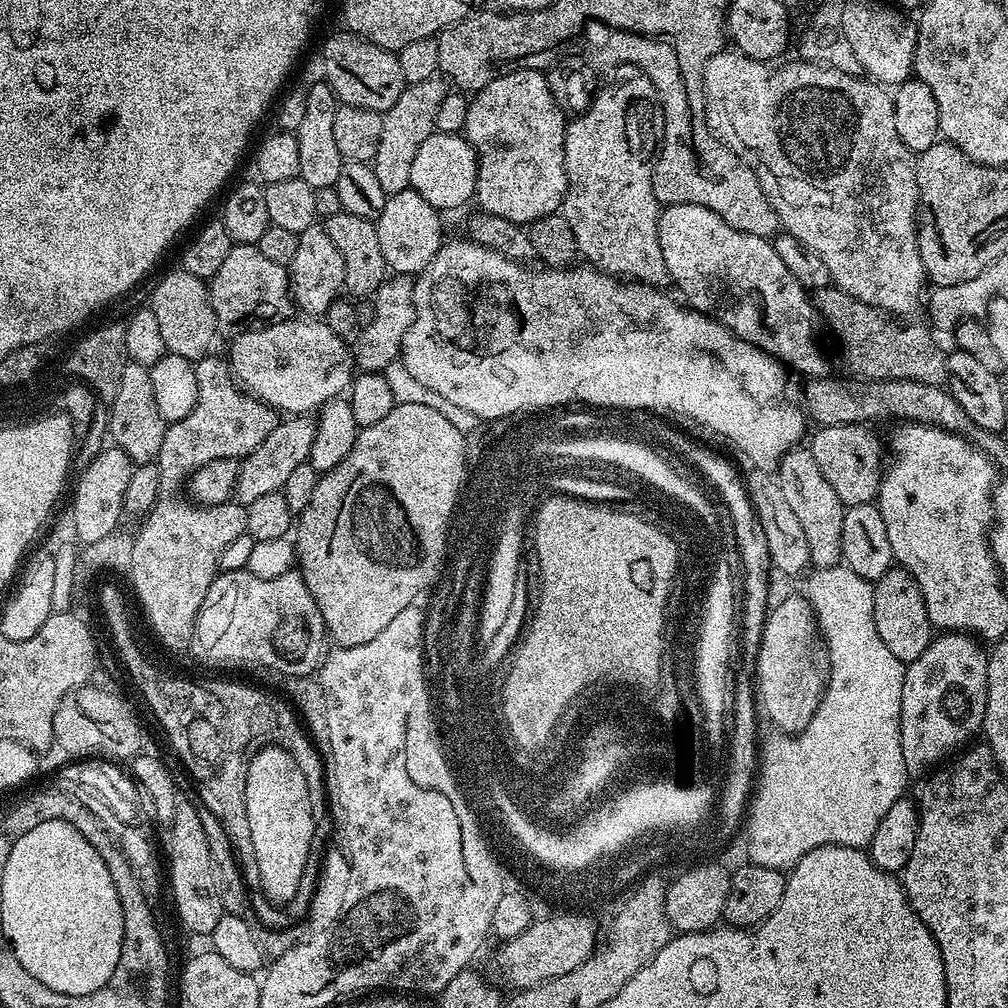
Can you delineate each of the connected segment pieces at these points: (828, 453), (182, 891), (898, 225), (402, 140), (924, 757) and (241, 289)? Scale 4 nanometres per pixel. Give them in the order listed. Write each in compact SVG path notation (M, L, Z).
M825 424L815 429L812 436L810 451L814 454L814 462L818 462L818 470L826 474L826 482L834 489L834 494L844 503L845 509L863 504L873 503L880 495L880 478L886 467L886 448L880 445L880 440L871 432L871 427L864 424Z
M181 799L177 803L176 809L174 810L174 818L172 823L167 825L166 832L168 832L168 872L172 875L172 900L176 903L176 916L180 919L180 924L188 932L197 932L198 935L207 937L214 930L214 926L218 926L221 916L225 915L224 907L220 905L220 899L216 893L215 886L212 885L211 869L208 867L210 863L210 846L206 846L206 830L202 830L202 818L198 818L198 810L196 804L193 801Z
M735 50L719 52L710 62L706 62L704 71L704 113L708 119L708 129L721 140L746 166L754 170L770 206L780 219L780 227L788 232L805 248L814 250L826 262L828 279L835 287L840 288L846 294L874 306L880 312L895 314L900 318L908 318L916 307L921 307L922 294L920 291L926 285L924 267L922 266L922 254L918 250L918 178L916 177L917 153L908 149L906 142L898 138L898 126L894 126L894 106L892 105L893 93L885 85L876 83L871 78L863 75L843 73L842 70L825 67L817 63L795 62L796 64L784 64L781 68L772 68L771 63L763 60L755 60L749 56L743 56Z
M435 76L423 82L405 85L398 101L386 113L383 113L383 130L378 150L372 161L373 168L386 196L400 193L411 187L411 163L418 152L419 146L435 131L434 119L439 103L449 92L447 81Z
M943 633L937 635L930 646L922 652L921 657L916 658L915 662L905 667L903 688L902 688L902 706L900 707L900 741L902 742L902 758L906 765L909 777L923 777L932 767L943 763L948 753L955 753L958 746L962 745L968 737L976 735L983 729L986 694L988 693L988 658L980 650L981 643L969 633Z
M233 244L226 262L210 279L208 296L214 306L216 331L221 337L235 338L257 326L287 320L294 312L288 269L267 260L254 244Z

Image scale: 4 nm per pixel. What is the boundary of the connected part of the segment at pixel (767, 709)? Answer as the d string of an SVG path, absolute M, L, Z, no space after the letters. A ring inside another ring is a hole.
M788 596L777 604L775 601L771 605L768 619L764 621L754 677L763 715L765 712L772 719L772 724L776 727L773 729L784 734L803 732L818 710L831 674L828 645L824 643L811 599Z

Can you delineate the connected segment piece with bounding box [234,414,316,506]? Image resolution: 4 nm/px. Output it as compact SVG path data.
M292 414L287 418L281 419L270 430L266 442L258 446L247 457L240 460L240 473L236 479L235 499L240 504L247 506L254 502L254 498L259 498L261 494L281 491L290 478L290 473L297 466L308 463L310 446L314 446L314 434L316 433L316 421L308 414Z

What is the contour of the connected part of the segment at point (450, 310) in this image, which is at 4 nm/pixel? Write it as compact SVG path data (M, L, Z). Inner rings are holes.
M468 238L456 240L453 244L445 243L432 263L428 265L426 277L428 276L429 286L436 288L438 295L444 296L444 312L448 316L435 316L430 309L424 307L419 309L410 330L406 330L404 341L400 347L404 368L410 370L410 374L414 378L418 378L418 382L422 382L422 386L434 390L434 394L442 394L442 398L447 398L449 402L462 406L462 410L470 410L470 414L474 414L482 422L502 420L505 416L515 413L516 409L536 407L538 404L549 404L552 410L556 410L561 407L560 404L568 404L571 400L585 400L583 402L585 405L601 408L628 408L628 396L626 396L628 388L624 388L624 386L632 386L634 392L664 386L666 388L666 414L685 416L686 419L693 420L694 423L701 424L702 427L709 428L710 431L717 432L720 436L725 436L752 463L753 469L779 469L780 459L803 441L800 439L804 436L806 416L797 405L796 409L784 397L784 391L788 388L788 380L784 377L786 368L775 356L763 352L742 338L738 338L729 328L722 326L717 320L705 316L703 312L697 312L695 308L685 306L675 295L673 295L674 297L667 296L666 293L660 292L664 290L651 284L625 282L617 277L607 276L599 268L591 266L583 266L584 268L578 268L579 266L566 268L528 267L532 266L519 260L511 260L502 253L495 252L486 245L477 244ZM612 380L634 380L634 382L632 384L612 384Z

